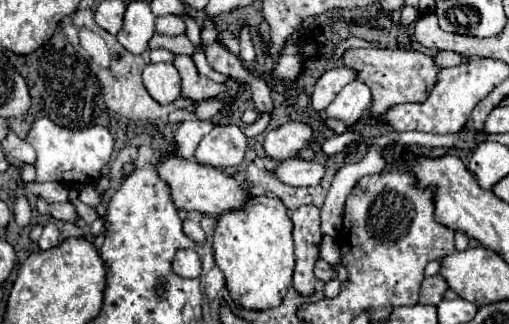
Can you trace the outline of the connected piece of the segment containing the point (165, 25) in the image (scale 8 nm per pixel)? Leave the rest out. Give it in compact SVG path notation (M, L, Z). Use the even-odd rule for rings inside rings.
M160 16L156 18L156 32L166 34L166 36L176 36L176 34L184 34L186 26L176 16Z

